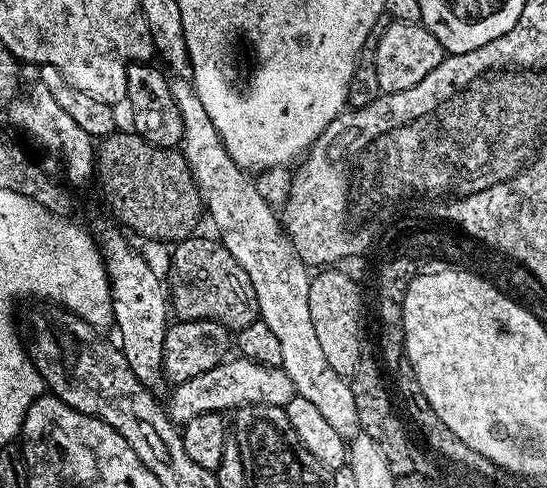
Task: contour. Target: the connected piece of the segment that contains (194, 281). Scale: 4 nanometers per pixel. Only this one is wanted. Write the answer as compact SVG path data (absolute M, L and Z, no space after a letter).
M190 236L180 239L180 241L174 245L177 247L174 248L173 255L169 258L167 289L171 299L172 313L183 322L190 322L196 318L203 318L206 316L225 316L221 314L256 315L257 297L255 296L255 288L251 284L251 276L247 276L247 272L243 272L239 260L235 260L235 256L231 256L231 252L227 252L225 245L216 237L197 237L198 236Z

